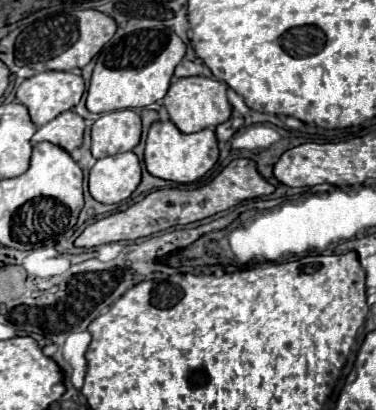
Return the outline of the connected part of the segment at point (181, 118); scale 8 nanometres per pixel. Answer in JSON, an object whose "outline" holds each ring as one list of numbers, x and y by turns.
{"outline":[[183,77,171,83,167,95,161,99,161,103,167,107,171,121,177,125,179,131,193,133,201,131,205,127,217,127,219,123,225,123,231,115,231,105,227,101,227,85,223,81,211,79,211,77]]}

